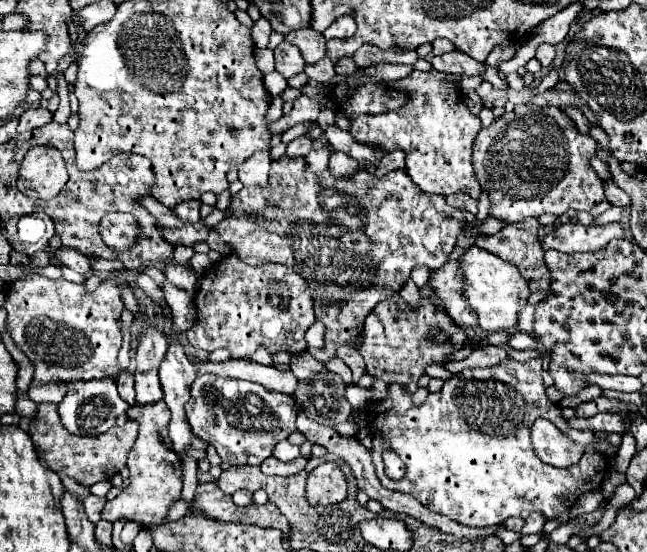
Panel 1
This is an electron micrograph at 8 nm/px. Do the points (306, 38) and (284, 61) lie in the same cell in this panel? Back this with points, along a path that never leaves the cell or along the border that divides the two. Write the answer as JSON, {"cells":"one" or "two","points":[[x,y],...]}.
{"cells":"two","points":[[285,40],[289,41],[289,43],[292,43],[294,46],[298,47],[298,50],[301,52],[302,58],[306,61],[306,64]]}

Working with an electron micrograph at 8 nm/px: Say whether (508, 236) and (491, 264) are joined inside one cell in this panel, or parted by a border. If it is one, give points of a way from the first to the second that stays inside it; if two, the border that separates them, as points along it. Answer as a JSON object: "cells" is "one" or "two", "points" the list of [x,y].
{"cells":"two","points":[[475,245],[512,263],[527,280],[527,283]]}

